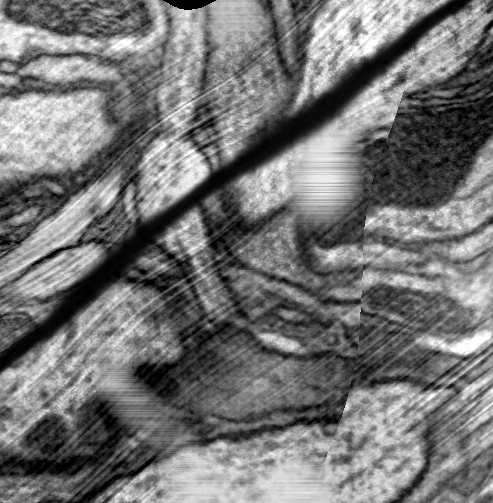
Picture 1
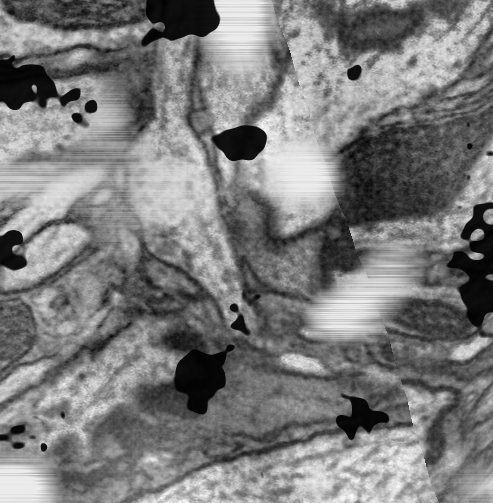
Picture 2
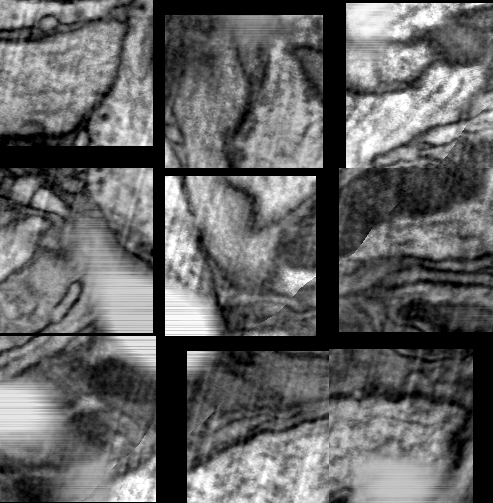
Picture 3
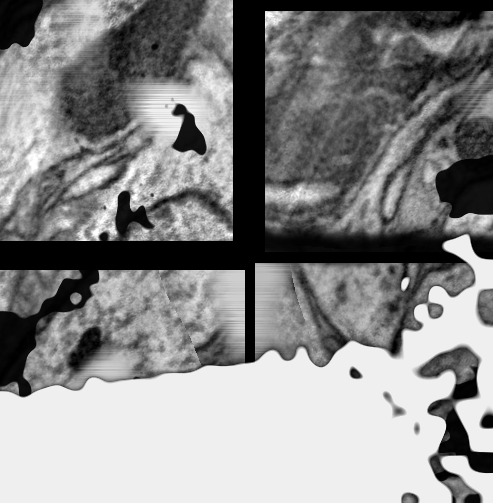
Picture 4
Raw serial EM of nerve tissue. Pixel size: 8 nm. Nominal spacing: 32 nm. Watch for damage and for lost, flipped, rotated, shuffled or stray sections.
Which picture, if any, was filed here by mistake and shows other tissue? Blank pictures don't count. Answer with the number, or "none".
none

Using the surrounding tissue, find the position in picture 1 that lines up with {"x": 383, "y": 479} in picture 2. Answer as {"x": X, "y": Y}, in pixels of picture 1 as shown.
{"x": 371, "y": 432}

